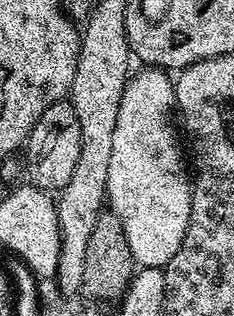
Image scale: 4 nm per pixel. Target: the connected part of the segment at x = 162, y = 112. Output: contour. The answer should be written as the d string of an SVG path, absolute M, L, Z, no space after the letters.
M148 67L147 69L140 69L144 71L140 71L131 76L129 78L128 84L124 86L124 92L122 93L122 97L120 98L120 104L118 105L118 117L114 121L114 141L112 142L112 152L110 153L110 177L106 181L106 189L108 190L108 194L106 196L107 206L110 208L111 214L114 214L118 217L118 221L122 221L122 229L126 233L126 241L130 245L130 253L132 254L133 264L139 265L140 267L158 267L163 269L168 262L170 261L170 257L174 257L174 253L178 253L178 249L182 245L182 237L186 237L186 225L190 221L190 205L192 204L192 185L190 182L189 172L186 170L186 159L180 156L180 151L176 148L176 131L172 128L172 115L174 119L174 112L177 110L176 105L176 89L173 83L173 80L170 78L169 72L167 70L158 68L158 67Z

